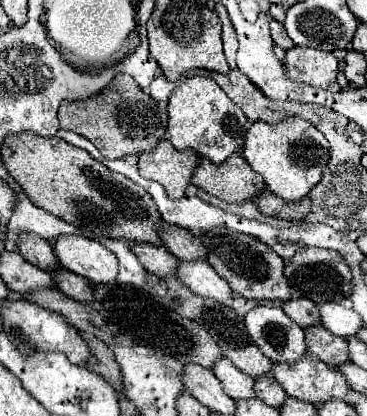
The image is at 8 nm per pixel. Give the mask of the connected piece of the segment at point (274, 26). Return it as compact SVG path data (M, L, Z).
M270 18L270 36L272 36L272 40L274 40L276 46L280 46L284 50L290 50L292 48L292 42L290 42L284 26L280 22L276 22L274 18Z

